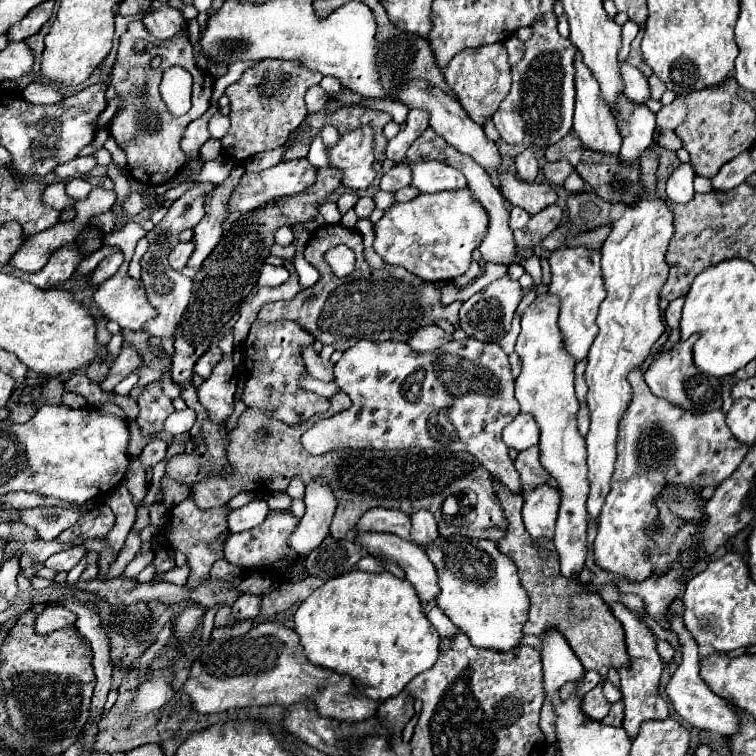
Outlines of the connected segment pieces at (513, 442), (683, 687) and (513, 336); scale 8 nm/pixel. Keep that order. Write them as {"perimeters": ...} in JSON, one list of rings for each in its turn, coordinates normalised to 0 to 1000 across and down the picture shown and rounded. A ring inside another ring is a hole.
{"perimeters":[[[[687,548],[676,561],[671,561],[671,566],[665,569],[665,585],[684,598],[708,590],[713,585],[713,571],[705,550]]],[[[896,817],[890,820],[888,831],[896,836],[898,841],[898,849],[903,854],[903,876],[901,881],[893,886],[893,892],[888,894],[885,905],[880,907],[880,915],[893,937],[893,942],[906,952],[911,955],[914,960],[922,960],[922,963],[930,963],[930,966],[943,966],[954,974],[970,974],[978,963],[978,952],[975,952],[975,942],[972,937],[956,926],[954,921],[948,921],[946,915],[940,915],[940,910],[933,905],[933,899],[927,897],[925,892],[925,865],[922,865],[922,849],[917,847],[917,841],[911,841],[909,831],[903,828],[903,823]]],[[[681,415],[681,423],[679,423],[679,431],[676,431],[676,439],[668,442],[665,450],[660,452],[663,460],[668,463],[668,468],[676,468],[676,466],[679,466],[687,439],[689,439],[689,431],[687,431],[687,415]]]]}

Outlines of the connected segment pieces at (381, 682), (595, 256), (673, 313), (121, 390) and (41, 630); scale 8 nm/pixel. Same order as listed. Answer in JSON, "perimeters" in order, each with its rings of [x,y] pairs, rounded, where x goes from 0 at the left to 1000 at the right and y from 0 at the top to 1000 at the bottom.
{"perimeters":[[[[467,754],[448,765],[438,765],[393,804],[388,820],[403,868],[414,878],[464,894],[467,905],[499,929],[525,921],[552,892],[573,884],[581,862],[581,839],[557,810],[549,778],[538,767],[522,765],[517,757],[488,759]]],[[[739,328],[726,341],[729,349],[729,376],[726,389],[739,394],[739,434],[745,444],[745,460],[750,460],[753,471],[761,474],[761,479],[769,479],[776,474],[776,466],[792,439],[790,434],[790,410],[792,402],[800,394],[798,381],[798,365],[795,365],[795,333],[792,331],[776,331],[776,328]]],[[[896,394],[896,397],[885,399],[885,405],[880,410],[880,426],[885,429],[885,434],[898,434],[901,407],[903,407],[903,394]]],[[[179,489],[176,495],[171,495],[163,505],[157,505],[157,508],[152,511],[149,519],[152,519],[152,521],[165,521],[165,524],[168,524],[179,508],[181,508],[181,489]]],[[[67,802],[67,804],[60,804],[49,823],[46,823],[46,833],[49,839],[65,839],[65,836],[73,836],[73,833],[81,833],[86,831],[89,825],[97,825],[102,815],[81,802]]]]}

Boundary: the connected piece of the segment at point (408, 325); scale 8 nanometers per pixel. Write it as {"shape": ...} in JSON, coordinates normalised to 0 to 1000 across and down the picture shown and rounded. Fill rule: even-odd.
{"shape":[[[451,296],[425,299],[419,307],[414,307],[403,328],[403,341],[425,360],[425,370],[414,381],[401,384],[401,389],[393,389],[388,397],[351,402],[340,423],[345,426],[388,423],[398,429],[417,450],[425,450],[427,455],[440,455],[446,463],[459,463],[464,455],[480,447],[501,452],[507,450],[507,442],[512,442],[512,450],[536,452],[546,442],[546,434],[570,430],[570,423],[581,421],[589,421],[602,431],[607,429],[610,399],[604,397],[594,405],[586,405],[582,398],[582,382],[573,374],[562,373],[554,365],[546,365],[530,352],[512,349],[509,357],[504,360],[491,357],[480,341],[480,315],[472,304],[456,302]],[[447,323],[462,325],[472,339],[470,357],[462,368],[440,368],[435,352],[427,344],[427,336]],[[417,386],[419,397],[406,399],[411,392],[417,392]]]}

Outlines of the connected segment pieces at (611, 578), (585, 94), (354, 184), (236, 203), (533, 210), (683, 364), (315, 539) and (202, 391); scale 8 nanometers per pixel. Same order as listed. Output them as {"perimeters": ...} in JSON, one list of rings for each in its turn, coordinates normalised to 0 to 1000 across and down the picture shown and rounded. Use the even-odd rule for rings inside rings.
{"perimeters":[[[[779,688],[776,700],[776,724],[779,725],[779,733],[776,733],[774,749],[786,758],[783,772],[799,774],[803,770],[813,770],[821,783],[845,786],[853,794],[856,812],[861,817],[869,817],[877,831],[885,831],[885,820],[880,817],[880,807],[888,799],[885,794],[901,788],[903,780],[906,780],[901,775],[901,754],[906,754],[906,746],[898,746],[893,754],[885,754],[877,762],[861,762],[861,765],[851,767],[851,770],[829,770],[827,765],[821,765],[816,759],[798,757],[795,751],[787,749],[784,743],[784,717],[788,712],[790,701],[790,689]]],[[[763,69],[761,74],[761,156],[758,156],[758,169],[763,175],[763,180],[769,183],[771,193],[779,198],[790,198],[790,201],[803,201],[803,204],[819,204],[821,196],[821,177],[816,172],[813,156],[806,146],[806,140],[798,135],[795,122],[792,122],[792,111],[784,103],[784,95],[774,87],[769,69]]],[[[478,167],[454,177],[443,193],[433,196],[435,217],[454,225],[454,246],[464,251],[483,251],[493,241],[493,193],[493,169]]],[[[406,209],[401,212],[385,212],[385,214],[369,214],[361,222],[353,222],[348,228],[327,228],[319,235],[319,243],[313,243],[313,249],[308,249],[308,259],[303,262],[303,280],[316,280],[324,283],[329,278],[343,275],[345,270],[353,270],[364,262],[372,259],[385,259],[393,257],[403,249],[409,249],[417,241],[417,222],[406,214]]],[[[679,228],[660,230],[660,249],[676,272],[687,272],[697,278],[702,286],[716,280],[716,275],[734,270],[737,265],[737,254],[731,251],[731,246],[694,241]]],[[[917,442],[909,452],[893,455],[893,460],[877,466],[872,476],[866,476],[858,489],[853,492],[853,505],[858,516],[877,529],[888,529],[888,534],[896,534],[898,540],[906,540],[917,548],[954,542],[954,503],[946,497],[927,495],[917,481],[917,455],[922,450],[922,442]]],[[[419,630],[419,635],[411,635],[403,643],[401,664],[403,664],[403,683],[398,685],[393,701],[385,706],[382,720],[390,730],[409,733],[435,706],[435,693],[446,672],[446,659],[440,656],[435,640],[430,640],[430,635]]],[[[303,471],[282,487],[279,497],[261,513],[263,532],[271,537],[282,558],[295,561],[308,545],[308,524],[313,516],[313,489]]]]}

